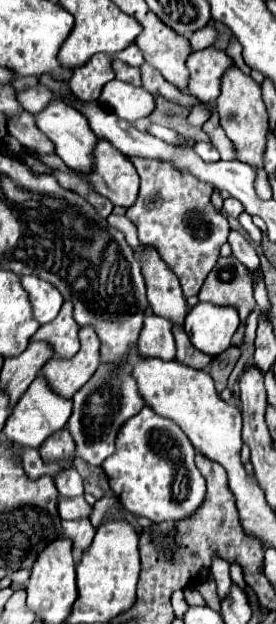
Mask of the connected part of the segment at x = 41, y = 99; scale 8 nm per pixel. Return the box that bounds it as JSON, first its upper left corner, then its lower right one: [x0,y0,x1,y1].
[16,85,58,113]

